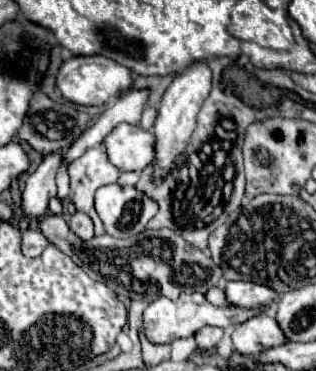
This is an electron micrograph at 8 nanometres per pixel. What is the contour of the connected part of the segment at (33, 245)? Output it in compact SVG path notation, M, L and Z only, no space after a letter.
M36 229L22 231L22 253L26 257L38 257L46 249L46 245L48 245L48 241L40 231L36 231Z

